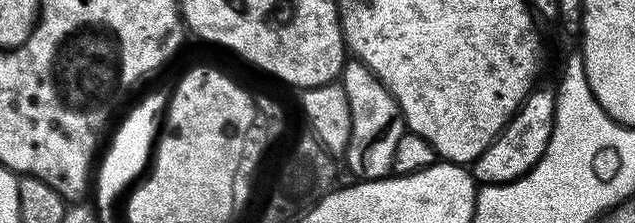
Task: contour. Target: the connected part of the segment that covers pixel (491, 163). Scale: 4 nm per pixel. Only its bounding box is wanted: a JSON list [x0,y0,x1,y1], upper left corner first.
[472,89,555,184]

